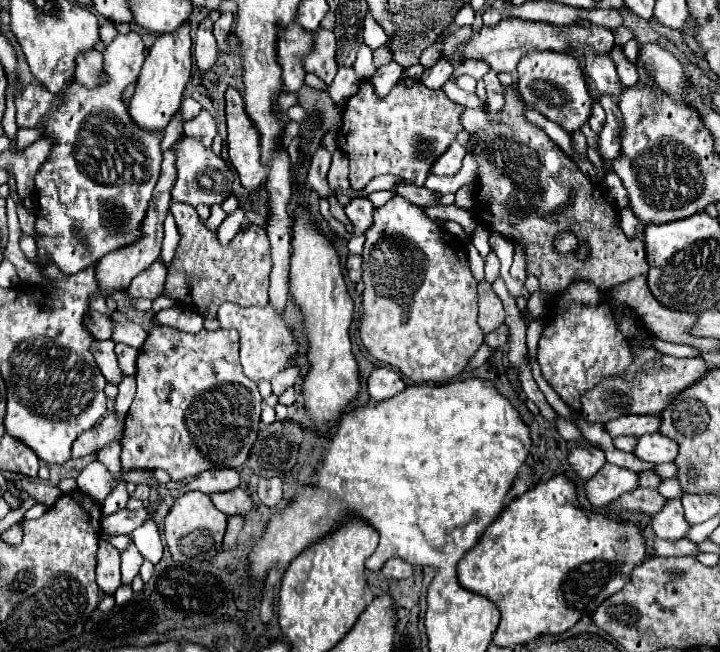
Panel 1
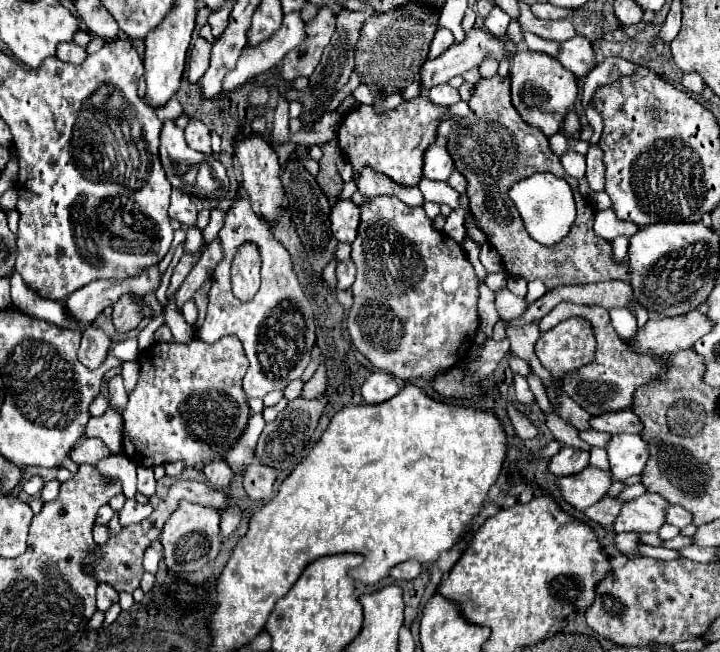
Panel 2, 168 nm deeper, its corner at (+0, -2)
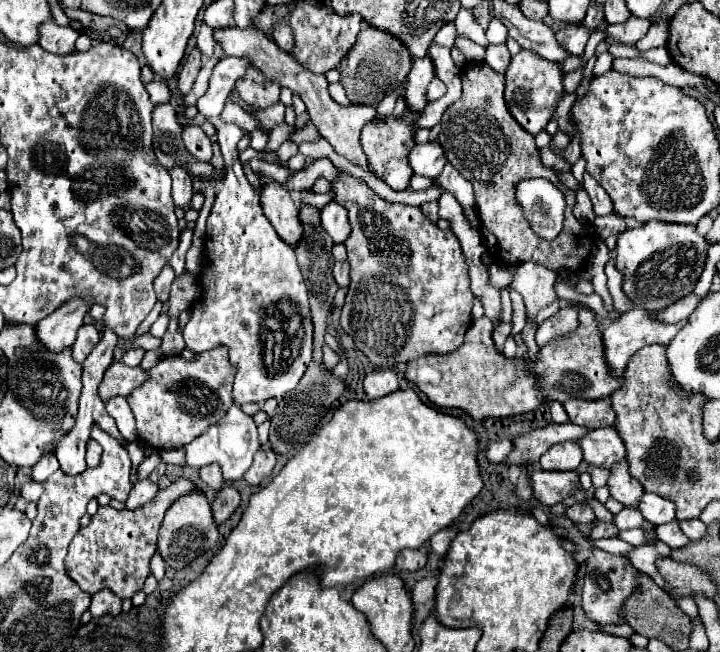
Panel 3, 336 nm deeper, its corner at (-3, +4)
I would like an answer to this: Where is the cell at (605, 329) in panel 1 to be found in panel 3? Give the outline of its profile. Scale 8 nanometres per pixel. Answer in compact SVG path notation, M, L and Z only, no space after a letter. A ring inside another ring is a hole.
M574 306L560 308L552 318L548 318L544 324L536 330L536 342L538 346L544 346L556 338L570 336L578 328L578 310Z

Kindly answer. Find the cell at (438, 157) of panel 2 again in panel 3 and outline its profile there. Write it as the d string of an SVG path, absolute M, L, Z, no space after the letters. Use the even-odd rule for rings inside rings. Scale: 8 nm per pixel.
M426 142L426 144L418 144L412 148L408 162L414 174L426 176L426 178L438 178L448 160L438 142Z

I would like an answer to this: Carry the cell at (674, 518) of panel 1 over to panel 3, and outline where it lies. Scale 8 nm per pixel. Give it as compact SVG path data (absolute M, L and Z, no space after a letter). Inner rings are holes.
M628 462L612 466L612 476L608 480L608 486L610 486L610 496L622 502L624 508L638 506L640 496L644 496L642 484L628 474Z

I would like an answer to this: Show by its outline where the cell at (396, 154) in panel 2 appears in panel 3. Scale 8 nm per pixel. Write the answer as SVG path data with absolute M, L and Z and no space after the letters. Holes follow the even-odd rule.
M406 108L400 118L374 118L362 128L360 144L368 156L368 162L374 166L374 174L380 176L392 190L406 190L410 184L410 176L414 174L412 168L408 168L408 152L416 146L416 118L420 118L420 114L412 112L412 108Z

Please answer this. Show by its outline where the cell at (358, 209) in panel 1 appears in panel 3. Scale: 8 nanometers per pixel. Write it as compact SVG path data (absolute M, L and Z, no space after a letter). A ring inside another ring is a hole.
M330 202L322 208L322 228L332 236L334 242L344 242L348 238L348 210L344 206Z

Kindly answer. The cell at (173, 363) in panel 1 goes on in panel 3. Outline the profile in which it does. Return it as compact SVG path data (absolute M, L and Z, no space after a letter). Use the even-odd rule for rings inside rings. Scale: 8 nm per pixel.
M212 348L208 352L196 354L192 360L184 360L182 356L164 356L160 362L150 368L148 380L132 390L128 396L128 404L136 418L138 442L144 448L152 448L156 452L168 448L180 448L192 442L196 436L204 434L212 424L224 418L224 412L234 404L232 400L232 364L228 364L228 348Z

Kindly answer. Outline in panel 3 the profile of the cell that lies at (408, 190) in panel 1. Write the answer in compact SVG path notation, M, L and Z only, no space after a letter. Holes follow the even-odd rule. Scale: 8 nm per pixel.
M228 26L228 28L222 28L218 32L214 32L214 40L222 44L226 56L244 56L244 58L250 58L252 64L264 72L264 76L268 76L270 80L276 80L280 86L286 86L290 88L294 94L298 94L304 104L306 104L306 110L310 112L310 120L312 124L318 128L318 132L332 144L332 148L342 154L344 158L348 158L352 164L364 168L366 172L374 174L372 168L368 168L368 158L364 156L364 150L360 146L360 130L362 126L372 120L376 116L376 104L356 104L356 106L340 106L336 104L332 98L330 98L330 92L328 92L328 82L326 82L326 76L318 76L318 74L312 74L308 72L306 68L300 68L300 64L290 56L286 54L284 50L280 50L276 46L274 40L266 38L266 34L260 30L260 28L248 28L248 30L242 30L242 28L236 28L236 26Z

